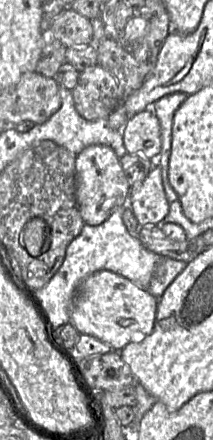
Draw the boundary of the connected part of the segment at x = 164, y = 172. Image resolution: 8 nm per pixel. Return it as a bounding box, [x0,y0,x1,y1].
[150,93,189,203]

